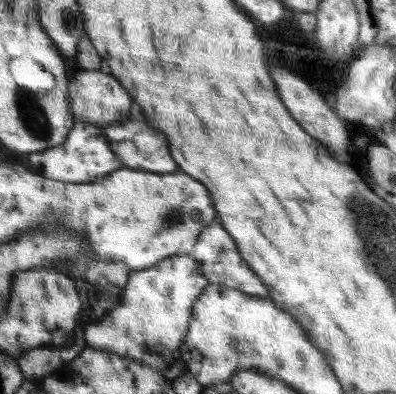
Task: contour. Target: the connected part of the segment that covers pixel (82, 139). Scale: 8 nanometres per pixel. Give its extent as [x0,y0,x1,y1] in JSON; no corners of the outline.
[27,122,124,183]

